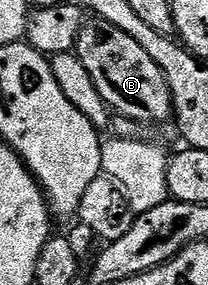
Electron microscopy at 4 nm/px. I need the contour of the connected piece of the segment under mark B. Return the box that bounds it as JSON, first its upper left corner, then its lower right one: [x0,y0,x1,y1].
[74,18,173,124]

